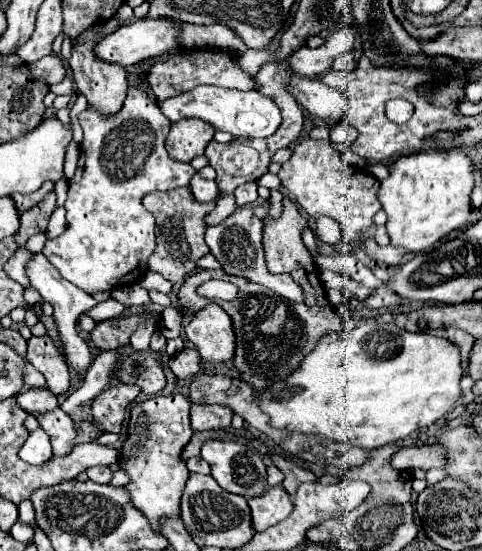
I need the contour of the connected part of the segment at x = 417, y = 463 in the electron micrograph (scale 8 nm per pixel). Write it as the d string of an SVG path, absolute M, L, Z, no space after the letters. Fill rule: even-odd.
M422 444L422 446L410 446L410 448L400 448L396 454L392 454L390 458L390 466L394 470L410 470L410 468L434 468L434 466L442 466L444 462L444 448L436 444Z

